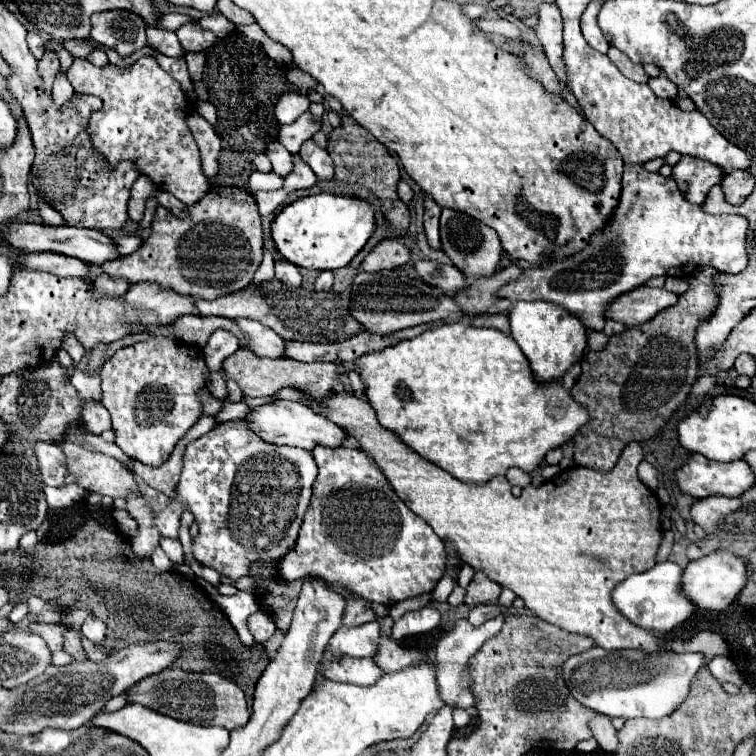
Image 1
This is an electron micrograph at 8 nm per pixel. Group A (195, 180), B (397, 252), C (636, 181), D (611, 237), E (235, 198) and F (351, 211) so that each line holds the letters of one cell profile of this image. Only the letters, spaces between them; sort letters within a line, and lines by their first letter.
A
B
C D
E
F

